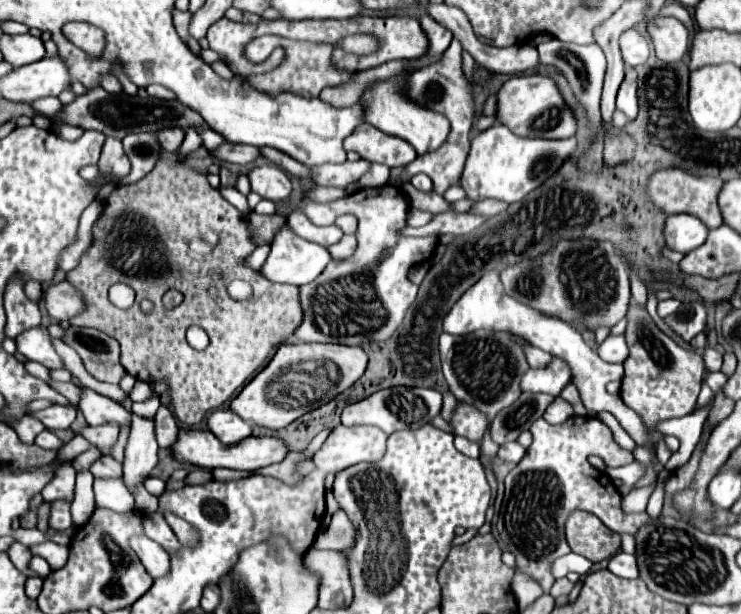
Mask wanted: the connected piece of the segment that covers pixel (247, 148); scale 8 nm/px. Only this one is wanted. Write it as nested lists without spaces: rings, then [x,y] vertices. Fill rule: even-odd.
[[[226,141],[218,151],[214,151],[214,157],[236,165],[250,165],[254,163],[254,159],[260,157],[260,151],[252,145],[234,145]]]

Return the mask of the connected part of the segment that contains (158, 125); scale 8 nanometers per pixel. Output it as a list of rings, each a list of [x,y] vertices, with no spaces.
[[[102,87],[90,89],[86,95],[80,95],[74,103],[66,105],[64,113],[62,113],[62,119],[70,125],[78,125],[82,129],[94,129],[94,131],[100,131],[104,135],[114,135],[118,139],[126,137],[128,133],[140,133],[140,131],[152,131],[154,133],[154,131],[160,131],[160,129],[166,129],[166,127],[188,129],[188,125],[192,125],[192,127],[202,127],[204,125],[204,119],[200,117],[200,113],[196,113],[194,109],[188,109],[188,105],[180,103],[178,99],[164,101],[164,99],[154,99],[154,97],[130,97],[126,93],[108,93]]]

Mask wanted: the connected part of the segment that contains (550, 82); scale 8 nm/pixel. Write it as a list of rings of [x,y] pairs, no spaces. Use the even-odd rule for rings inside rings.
[[[546,75],[510,77],[498,91],[496,119],[508,125],[520,137],[566,139],[566,137],[574,137],[578,129],[578,121],[572,109],[566,105],[556,81]]]

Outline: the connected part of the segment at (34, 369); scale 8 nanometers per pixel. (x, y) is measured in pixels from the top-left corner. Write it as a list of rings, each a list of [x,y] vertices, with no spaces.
[[[28,361],[26,363],[26,369],[28,369],[28,373],[32,373],[34,377],[38,377],[38,379],[42,379],[42,381],[52,381],[52,377],[50,377],[50,371],[44,367],[44,365],[40,365],[40,363],[32,363],[32,361]]]

